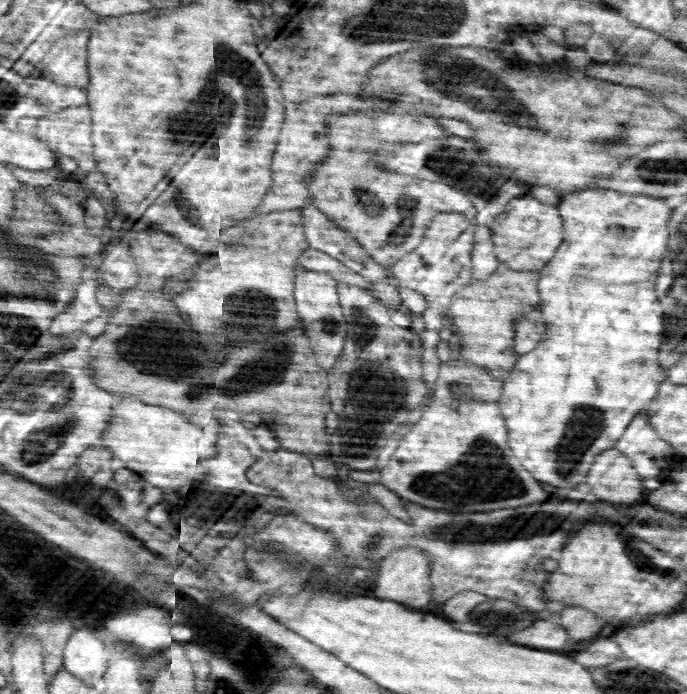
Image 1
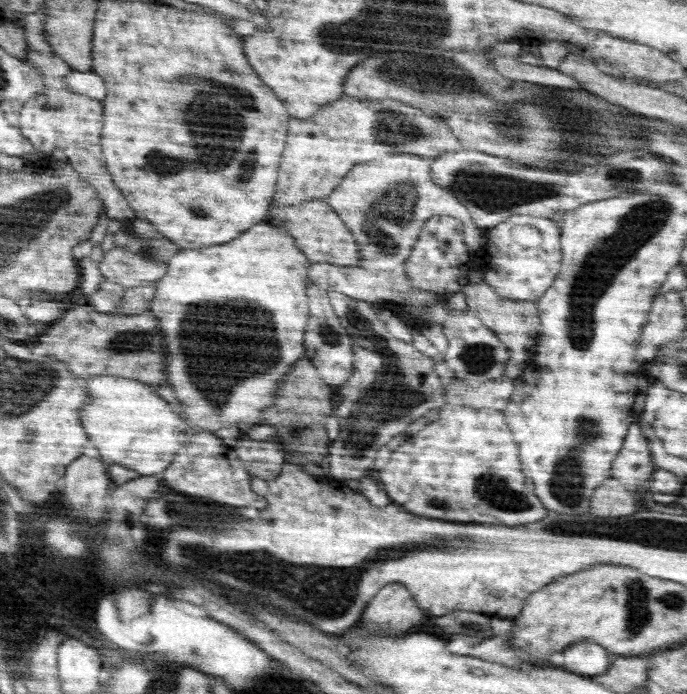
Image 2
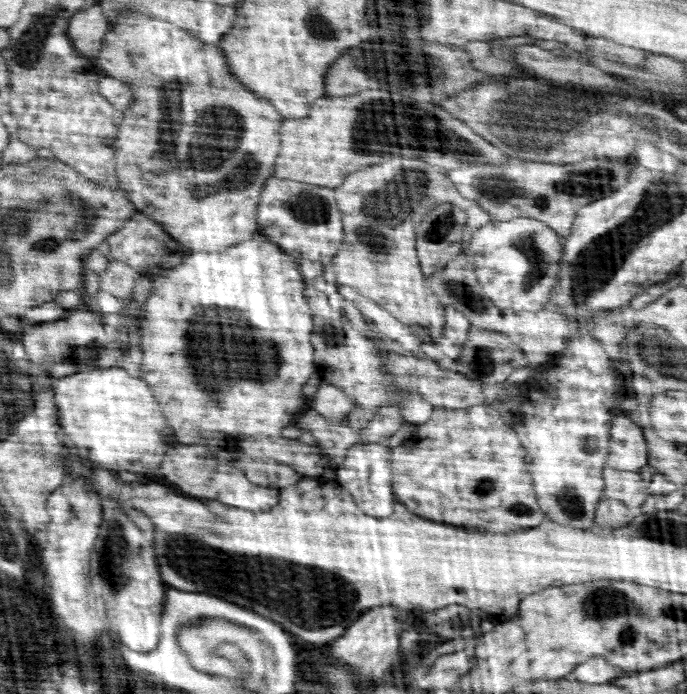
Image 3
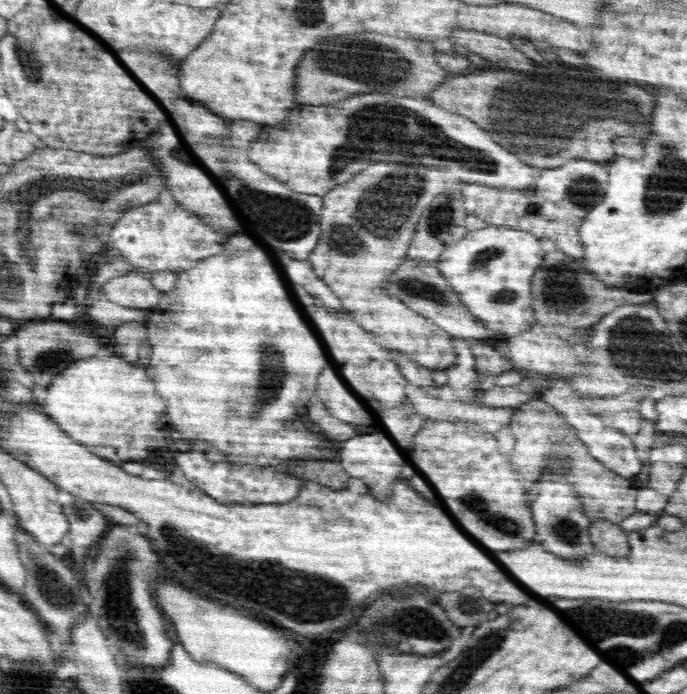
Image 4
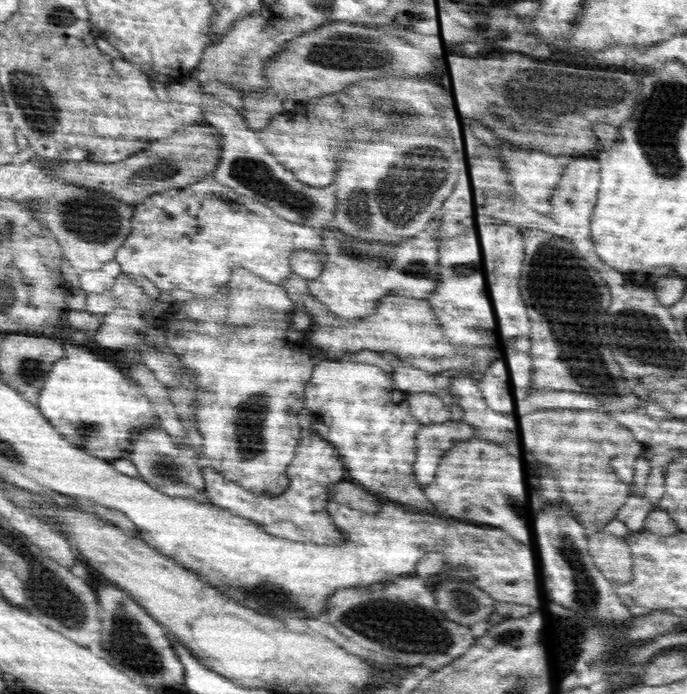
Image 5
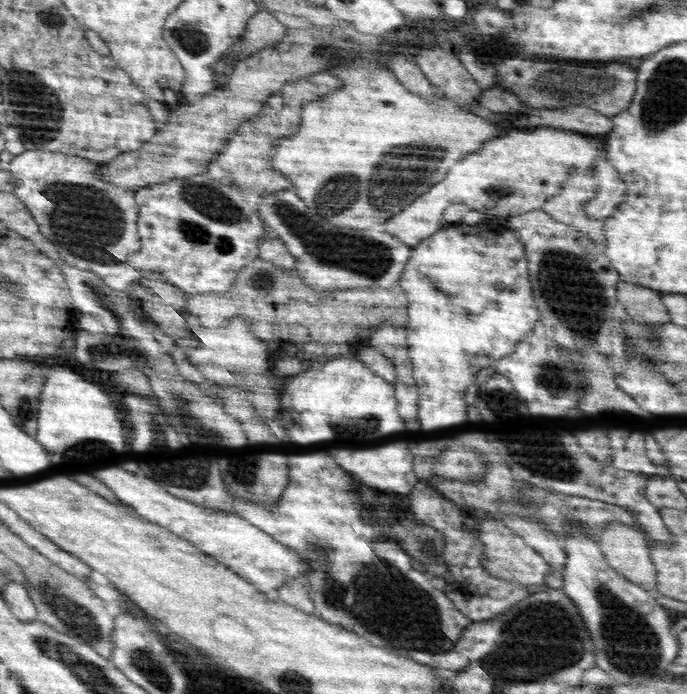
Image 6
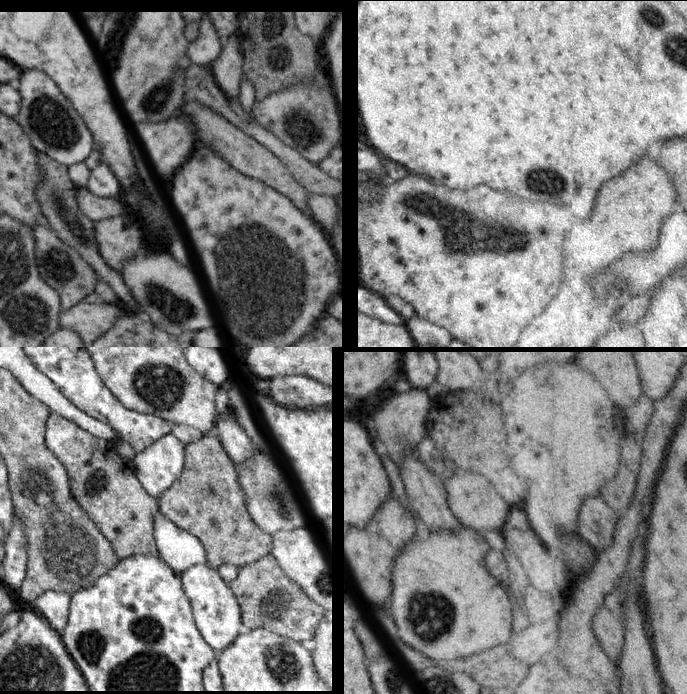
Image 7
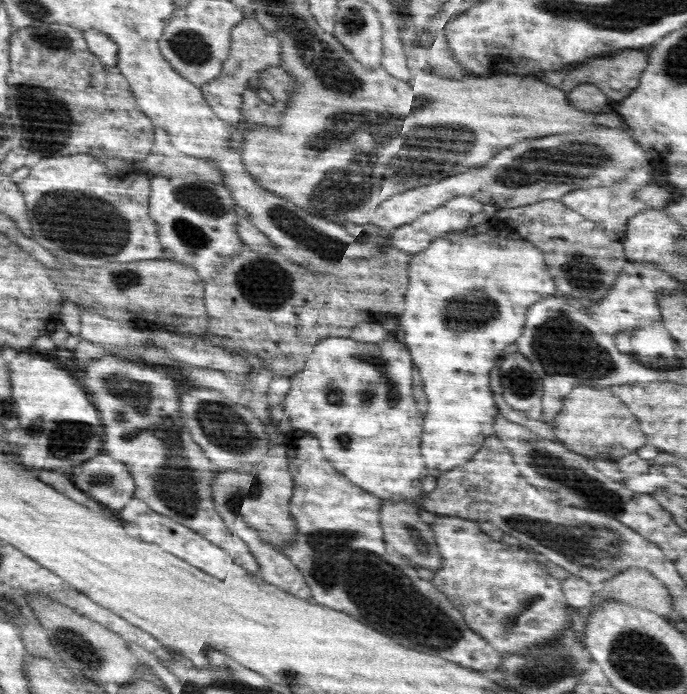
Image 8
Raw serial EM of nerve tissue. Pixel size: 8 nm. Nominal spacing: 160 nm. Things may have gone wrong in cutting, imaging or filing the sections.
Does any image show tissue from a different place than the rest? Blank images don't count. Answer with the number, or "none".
7

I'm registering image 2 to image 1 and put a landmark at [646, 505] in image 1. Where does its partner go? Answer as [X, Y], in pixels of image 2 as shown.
[645, 516]

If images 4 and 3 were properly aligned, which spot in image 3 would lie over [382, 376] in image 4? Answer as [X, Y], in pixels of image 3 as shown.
[393, 367]

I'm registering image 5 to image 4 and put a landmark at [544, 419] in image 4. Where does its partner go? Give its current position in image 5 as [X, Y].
[542, 413]

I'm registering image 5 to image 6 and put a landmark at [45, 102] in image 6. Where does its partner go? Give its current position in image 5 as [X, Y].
[56, 106]

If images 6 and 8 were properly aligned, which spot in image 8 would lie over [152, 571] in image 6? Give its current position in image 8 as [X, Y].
[142, 587]

